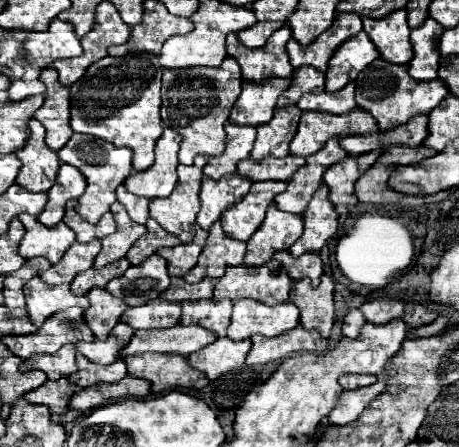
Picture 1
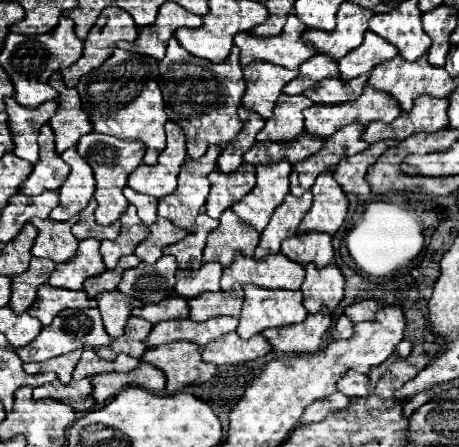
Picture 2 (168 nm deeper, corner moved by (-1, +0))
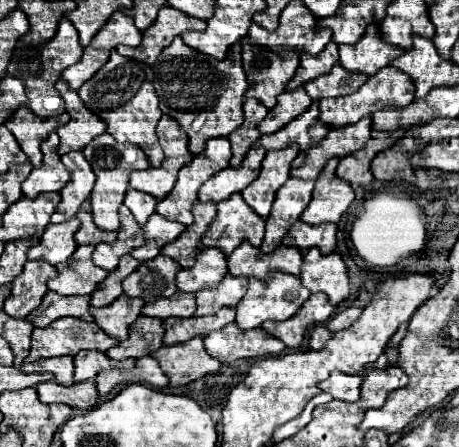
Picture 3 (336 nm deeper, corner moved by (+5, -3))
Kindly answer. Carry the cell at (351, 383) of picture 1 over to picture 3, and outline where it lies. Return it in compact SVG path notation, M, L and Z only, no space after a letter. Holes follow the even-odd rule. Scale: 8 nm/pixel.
M331 373L325 381L321 381L321 391L333 395L333 399L341 401L357 401L359 399L359 385L361 375L347 375L347 373Z

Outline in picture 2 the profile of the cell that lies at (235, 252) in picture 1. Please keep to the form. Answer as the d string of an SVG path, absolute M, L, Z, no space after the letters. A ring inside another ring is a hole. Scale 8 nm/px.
M227 208L219 220L219 228L207 236L203 262L219 262L223 266L229 266L237 252L253 256L261 234L257 230L251 230L251 226L243 226L231 208Z

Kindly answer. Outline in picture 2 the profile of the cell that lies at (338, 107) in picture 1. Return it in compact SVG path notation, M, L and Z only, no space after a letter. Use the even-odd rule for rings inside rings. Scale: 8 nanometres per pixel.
M335 76L335 78L325 78L323 82L319 82L315 90L305 90L303 94L311 98L315 104L339 104L359 98L365 84L367 84L365 76L359 76L351 82L343 82L339 76Z

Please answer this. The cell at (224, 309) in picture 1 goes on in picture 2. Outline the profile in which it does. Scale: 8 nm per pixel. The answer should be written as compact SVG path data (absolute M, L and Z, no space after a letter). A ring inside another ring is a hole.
M235 286L229 292L207 292L199 298L189 300L191 318L195 322L205 322L215 316L239 316L243 306L243 286Z

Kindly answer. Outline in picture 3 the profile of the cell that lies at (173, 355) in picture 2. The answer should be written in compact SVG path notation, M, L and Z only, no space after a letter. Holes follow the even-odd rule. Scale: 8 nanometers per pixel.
M203 337L191 339L187 343L177 343L161 347L153 353L163 373L169 377L171 387L181 387L191 381L197 381L219 369L219 361L207 355L203 347Z

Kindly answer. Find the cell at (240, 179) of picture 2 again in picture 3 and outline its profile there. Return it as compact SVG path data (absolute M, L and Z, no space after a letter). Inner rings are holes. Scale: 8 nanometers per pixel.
M261 147L251 149L245 155L245 161L241 163L241 167L237 167L237 169L227 167L227 169L219 171L217 175L213 175L201 187L199 201L201 203L219 203L219 201L231 197L233 193L243 191L253 179L257 179L263 157L265 157L265 149L261 149Z

